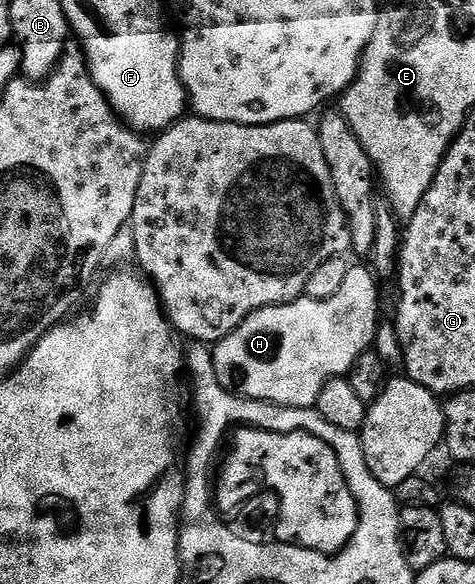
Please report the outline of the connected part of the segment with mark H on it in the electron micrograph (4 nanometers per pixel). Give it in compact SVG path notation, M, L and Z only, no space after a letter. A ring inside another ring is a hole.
M352 266L345 277L345 285L333 293L333 297L328 299L309 299L300 297L294 299L292 303L278 303L275 307L263 307L251 315L245 317L245 321L233 333L224 337L217 347L217 370L219 373L219 383L227 391L234 391L235 394L243 396L245 399L259 399L263 403L275 403L278 407L305 407L314 408L319 401L319 394L324 385L331 379L346 376L351 370L351 366L357 361L357 357L368 350L375 342L376 328L381 322L379 315L379 287L376 276L370 270L363 267Z

